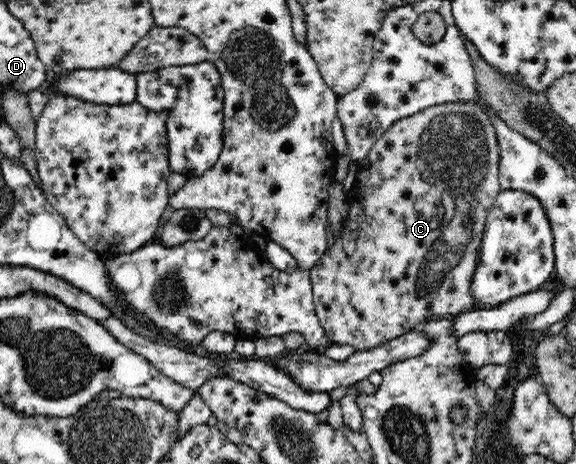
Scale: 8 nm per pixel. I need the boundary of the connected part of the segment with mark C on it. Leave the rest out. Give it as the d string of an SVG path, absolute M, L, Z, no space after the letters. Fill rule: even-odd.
M473 101L444 103L439 106L427 107L417 114L396 120L387 130L384 130L367 156L358 162L356 183L346 188L345 196L349 205L348 219L345 223L346 230L336 238L333 246L326 249L326 253L318 259L319 263L308 270L318 320L320 320L330 343L351 346L356 352L368 351L421 328L435 317L458 315L480 308L479 302L473 297L471 286L479 263L478 257L480 257L479 249L480 243L482 243L484 223L486 223L488 212L492 209L496 196L501 191L499 153L494 126L487 114Z

